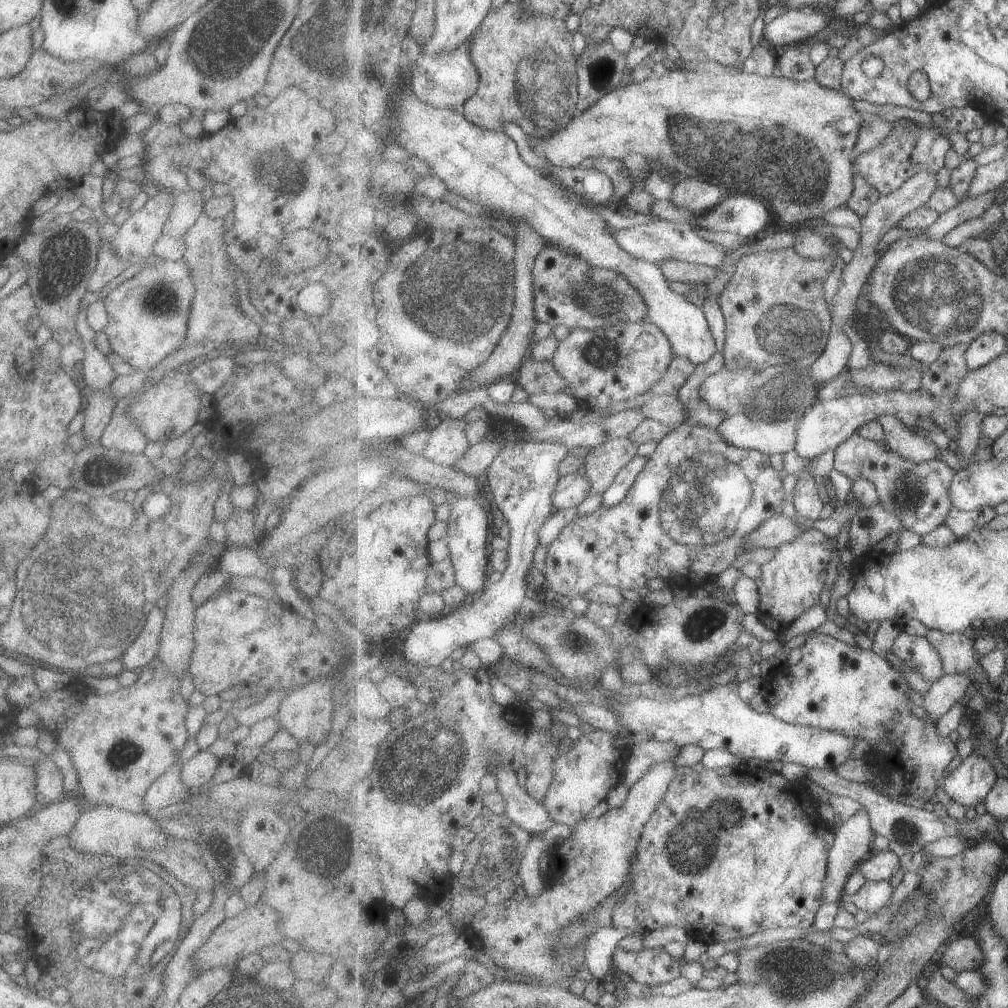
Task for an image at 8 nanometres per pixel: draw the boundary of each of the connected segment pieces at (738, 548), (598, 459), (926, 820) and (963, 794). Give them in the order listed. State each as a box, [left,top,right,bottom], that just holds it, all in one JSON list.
[[546,424,784,598],[586,437,638,494],[809,769,1003,858],[944,756,1000,808]]

